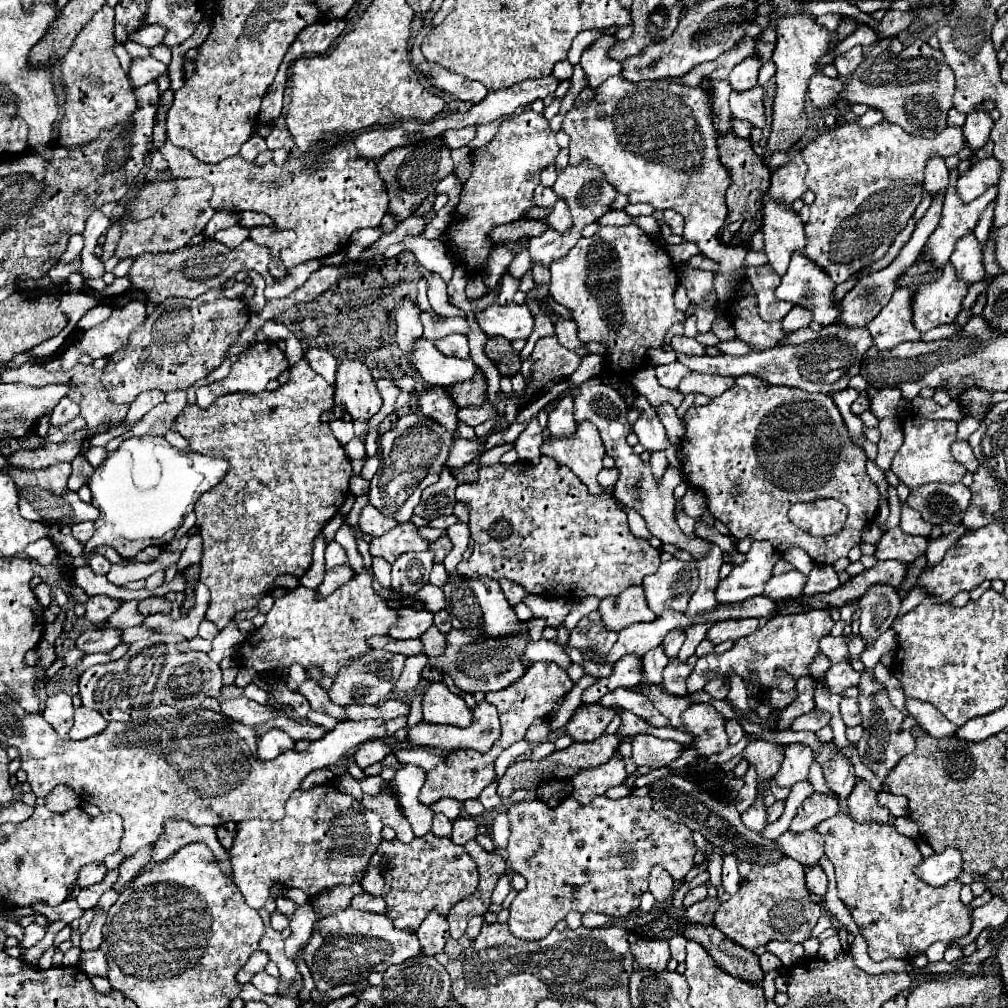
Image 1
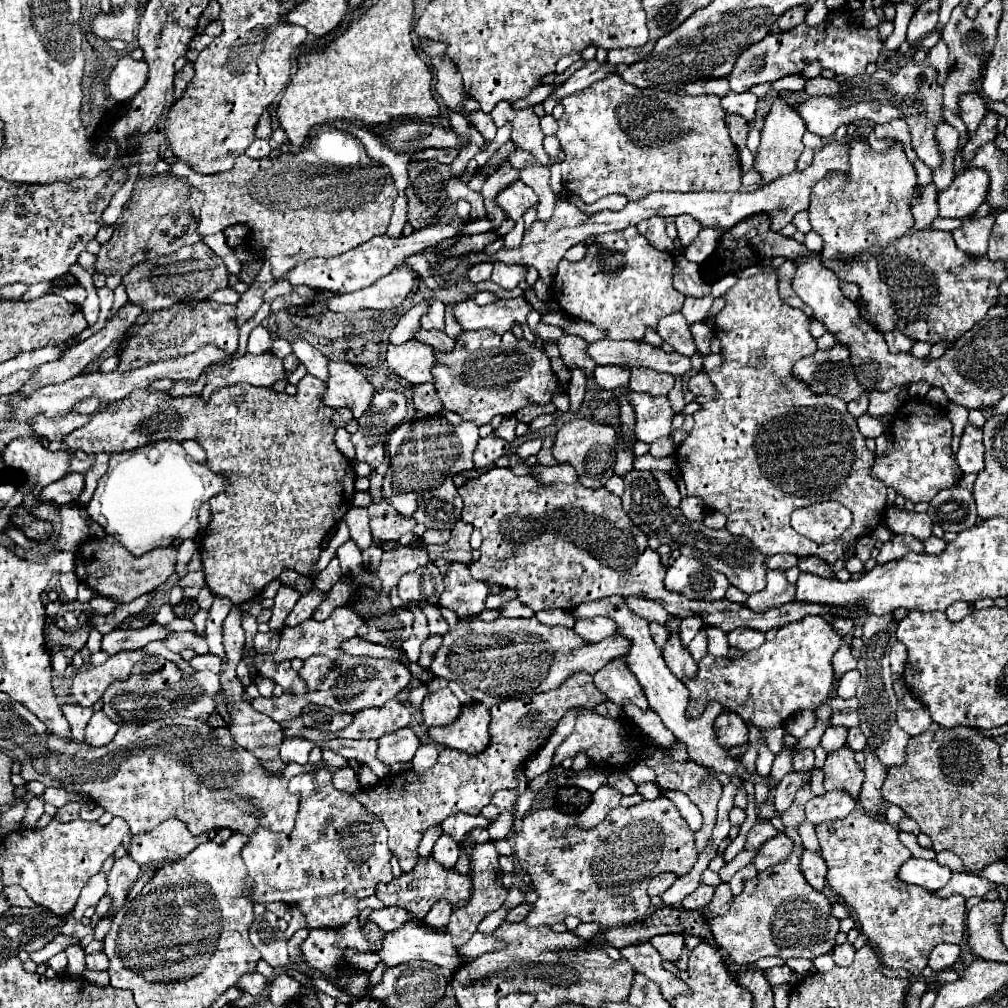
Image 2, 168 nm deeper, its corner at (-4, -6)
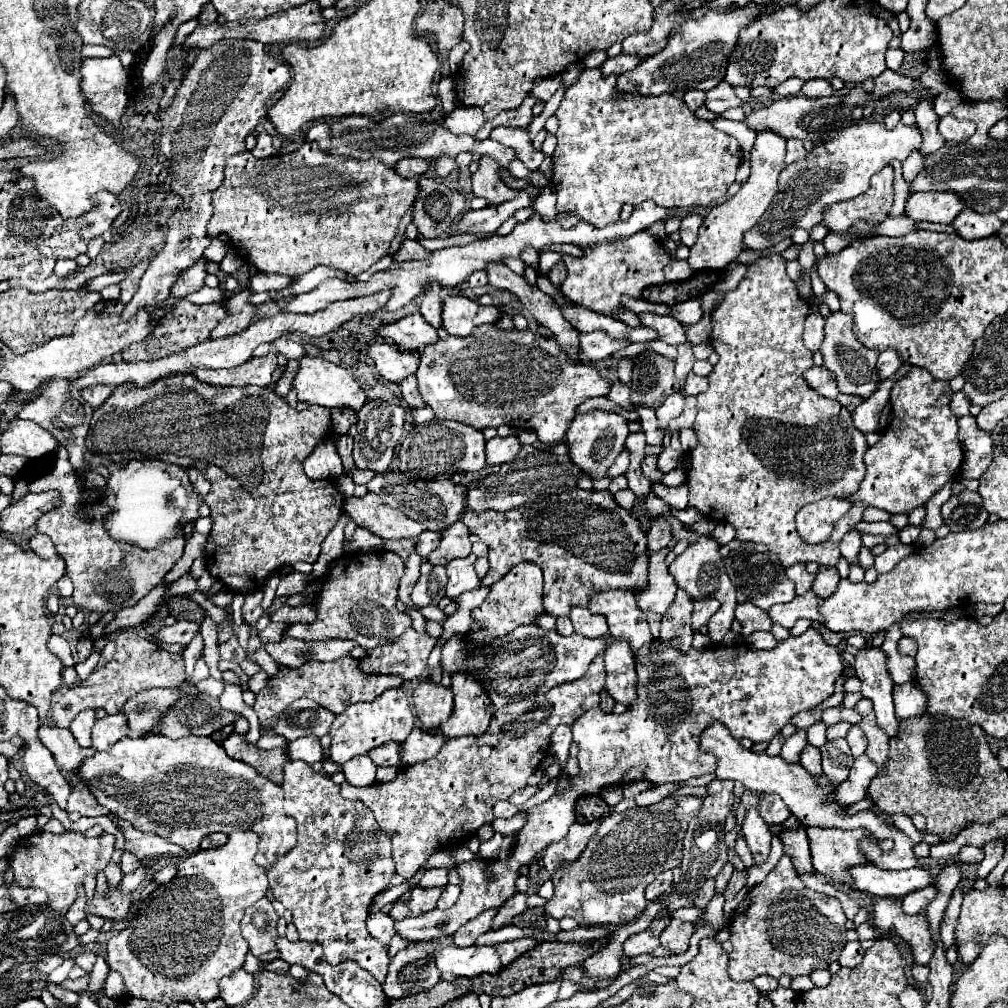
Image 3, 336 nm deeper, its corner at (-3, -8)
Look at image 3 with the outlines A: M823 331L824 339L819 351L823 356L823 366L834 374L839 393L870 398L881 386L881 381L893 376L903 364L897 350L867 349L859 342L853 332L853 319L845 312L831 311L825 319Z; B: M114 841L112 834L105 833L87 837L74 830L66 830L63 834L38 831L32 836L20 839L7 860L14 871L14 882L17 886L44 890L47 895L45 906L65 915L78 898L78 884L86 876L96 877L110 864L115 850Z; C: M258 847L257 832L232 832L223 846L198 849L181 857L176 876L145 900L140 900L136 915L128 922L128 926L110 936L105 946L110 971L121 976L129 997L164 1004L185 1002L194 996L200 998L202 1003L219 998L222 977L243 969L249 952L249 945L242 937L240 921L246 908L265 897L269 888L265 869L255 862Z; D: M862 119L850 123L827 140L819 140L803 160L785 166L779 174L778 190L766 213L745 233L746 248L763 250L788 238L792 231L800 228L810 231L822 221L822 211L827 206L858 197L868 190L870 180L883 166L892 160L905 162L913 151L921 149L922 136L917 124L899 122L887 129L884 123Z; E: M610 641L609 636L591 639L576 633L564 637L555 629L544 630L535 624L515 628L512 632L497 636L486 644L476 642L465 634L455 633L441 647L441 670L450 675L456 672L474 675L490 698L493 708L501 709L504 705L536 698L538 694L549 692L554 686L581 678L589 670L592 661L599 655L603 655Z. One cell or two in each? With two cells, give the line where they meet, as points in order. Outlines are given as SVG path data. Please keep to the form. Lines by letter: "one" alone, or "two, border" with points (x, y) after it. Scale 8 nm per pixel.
A: two, border (880, 351), (875, 365), (877, 376), (881, 380)
B: one
C: one
D: one
E: one

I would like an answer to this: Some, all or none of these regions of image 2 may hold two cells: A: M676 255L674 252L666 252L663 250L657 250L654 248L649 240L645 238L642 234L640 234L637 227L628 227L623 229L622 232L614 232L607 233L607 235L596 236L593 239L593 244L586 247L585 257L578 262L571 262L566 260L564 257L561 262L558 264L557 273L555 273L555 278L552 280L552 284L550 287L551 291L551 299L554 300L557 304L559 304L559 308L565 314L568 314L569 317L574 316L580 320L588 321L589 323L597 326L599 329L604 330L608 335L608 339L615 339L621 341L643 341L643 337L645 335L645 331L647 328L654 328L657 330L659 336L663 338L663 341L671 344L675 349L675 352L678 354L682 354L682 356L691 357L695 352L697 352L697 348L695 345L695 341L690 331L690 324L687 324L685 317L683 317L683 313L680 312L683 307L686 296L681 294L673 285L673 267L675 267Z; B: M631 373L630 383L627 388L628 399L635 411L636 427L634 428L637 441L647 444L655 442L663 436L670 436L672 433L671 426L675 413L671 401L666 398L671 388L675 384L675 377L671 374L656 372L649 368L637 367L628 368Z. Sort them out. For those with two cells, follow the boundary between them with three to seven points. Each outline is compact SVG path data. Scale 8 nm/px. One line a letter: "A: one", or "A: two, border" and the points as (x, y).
A: two, border (679, 311), (664, 315), (655, 325), (656, 328)
B: two, border (627, 390), (646, 393), (665, 397)

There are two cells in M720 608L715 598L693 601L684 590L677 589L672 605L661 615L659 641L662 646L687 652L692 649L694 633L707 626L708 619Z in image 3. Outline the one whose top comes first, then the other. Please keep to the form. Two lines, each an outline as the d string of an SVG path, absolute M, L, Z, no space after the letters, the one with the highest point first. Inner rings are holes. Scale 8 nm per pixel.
M677 589L672 605L661 615L659 641L662 646L687 652L692 649L694 631L691 627L693 598L684 590Z
M715 598L706 601L693 601L693 614L691 617L691 627L694 633L703 626L707 626L708 619L720 608L720 602Z

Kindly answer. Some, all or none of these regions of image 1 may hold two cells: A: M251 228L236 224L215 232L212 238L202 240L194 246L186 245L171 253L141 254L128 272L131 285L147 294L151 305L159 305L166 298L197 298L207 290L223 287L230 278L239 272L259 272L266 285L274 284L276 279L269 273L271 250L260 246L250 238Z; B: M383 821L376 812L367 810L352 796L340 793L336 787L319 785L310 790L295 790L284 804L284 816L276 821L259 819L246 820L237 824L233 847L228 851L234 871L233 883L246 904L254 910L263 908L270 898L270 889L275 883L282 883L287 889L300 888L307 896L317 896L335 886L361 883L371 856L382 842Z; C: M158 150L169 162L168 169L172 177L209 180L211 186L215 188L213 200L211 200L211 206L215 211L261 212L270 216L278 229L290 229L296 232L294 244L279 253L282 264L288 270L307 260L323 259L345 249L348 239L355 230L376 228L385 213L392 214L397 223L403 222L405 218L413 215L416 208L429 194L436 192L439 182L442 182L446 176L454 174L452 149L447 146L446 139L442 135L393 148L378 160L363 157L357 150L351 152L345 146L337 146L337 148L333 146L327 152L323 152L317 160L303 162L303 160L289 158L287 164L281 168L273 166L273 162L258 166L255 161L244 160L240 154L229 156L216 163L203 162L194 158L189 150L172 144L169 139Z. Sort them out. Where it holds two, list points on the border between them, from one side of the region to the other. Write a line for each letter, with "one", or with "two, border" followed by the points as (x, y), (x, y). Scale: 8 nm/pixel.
A: two, border (249, 237), (245, 238), (235, 247), (228, 247), (224, 243), (213, 239)
B: one
C: two, border (377, 160), (377, 172), (382, 179), (387, 197), (387, 212)

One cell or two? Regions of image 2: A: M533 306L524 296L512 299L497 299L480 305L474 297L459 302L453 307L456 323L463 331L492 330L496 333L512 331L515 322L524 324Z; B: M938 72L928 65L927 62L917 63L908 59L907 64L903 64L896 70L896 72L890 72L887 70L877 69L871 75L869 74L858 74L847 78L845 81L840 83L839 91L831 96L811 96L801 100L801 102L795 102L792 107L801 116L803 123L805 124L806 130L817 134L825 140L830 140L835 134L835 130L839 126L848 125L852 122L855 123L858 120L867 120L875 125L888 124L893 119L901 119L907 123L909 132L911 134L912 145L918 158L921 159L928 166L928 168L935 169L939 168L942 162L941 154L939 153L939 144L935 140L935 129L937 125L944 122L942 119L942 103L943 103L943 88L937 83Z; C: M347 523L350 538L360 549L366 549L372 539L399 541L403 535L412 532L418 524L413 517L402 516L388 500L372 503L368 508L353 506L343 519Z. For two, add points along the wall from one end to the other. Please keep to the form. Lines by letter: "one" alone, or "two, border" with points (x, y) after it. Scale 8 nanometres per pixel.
A: one
B: one
C: two, border (366, 508), (369, 528), (373, 538)

